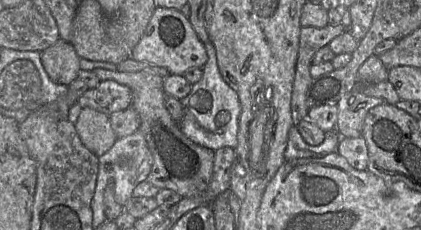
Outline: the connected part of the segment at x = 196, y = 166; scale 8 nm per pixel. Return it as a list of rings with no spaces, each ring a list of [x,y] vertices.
[[[94,69],[92,72],[100,81],[115,81],[131,90],[131,108],[140,118],[139,131],[153,157],[148,182],[159,189],[170,189],[182,198],[205,193],[212,178],[215,151],[191,141],[182,133],[179,123],[172,119],[164,103],[164,78],[147,72],[125,73],[105,69]]]

